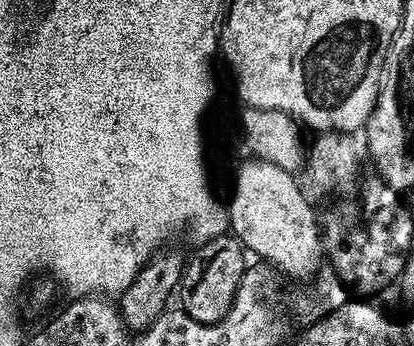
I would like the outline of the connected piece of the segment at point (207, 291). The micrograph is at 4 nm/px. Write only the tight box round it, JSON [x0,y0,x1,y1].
[179,234,246,324]

